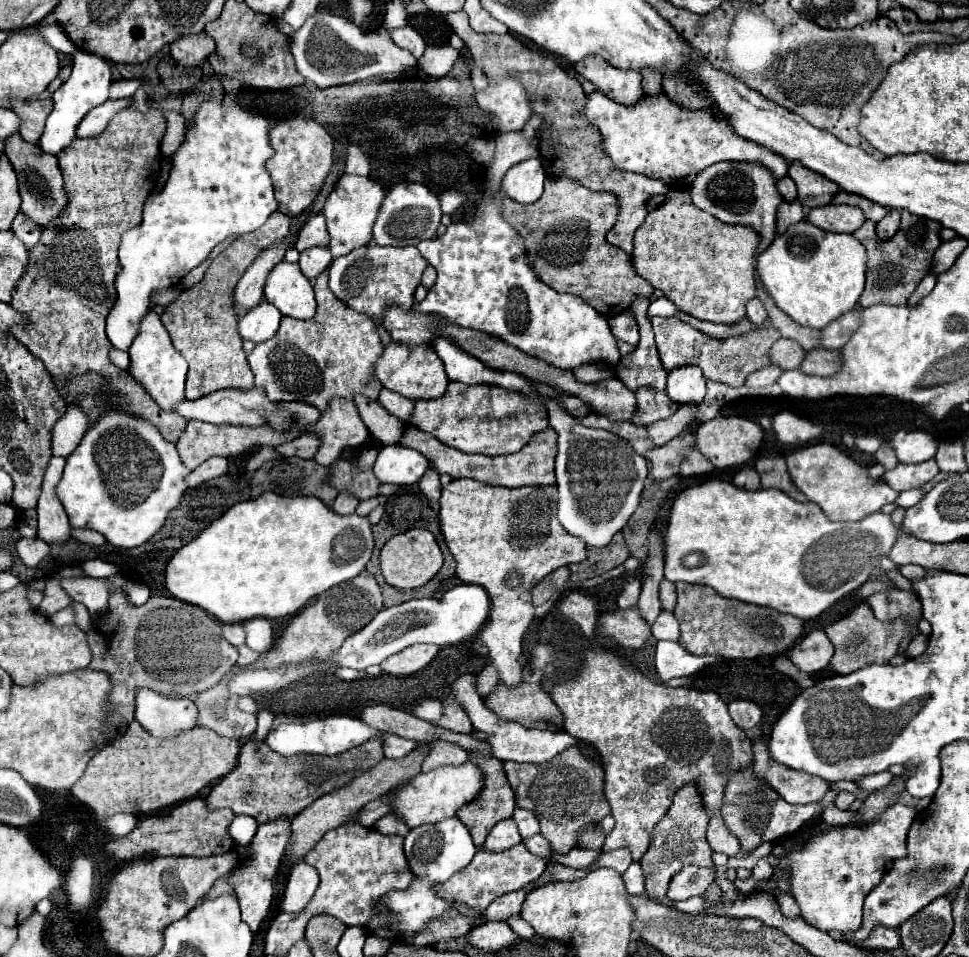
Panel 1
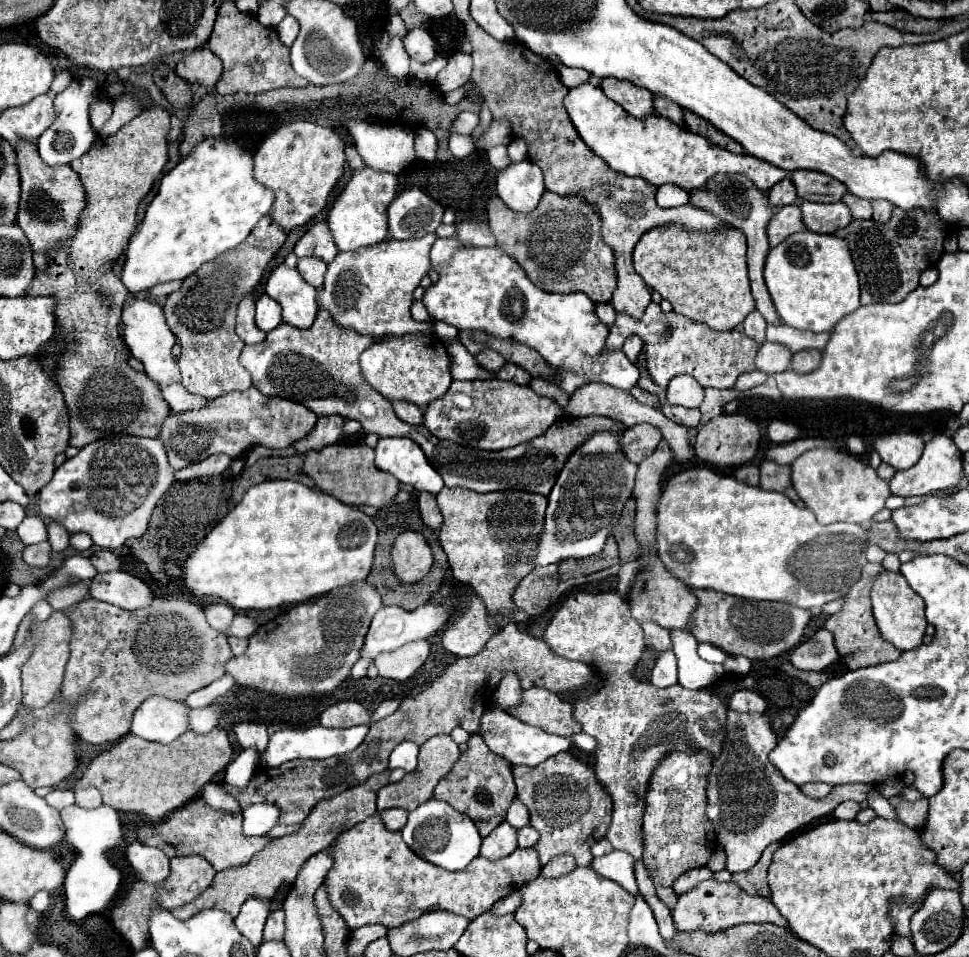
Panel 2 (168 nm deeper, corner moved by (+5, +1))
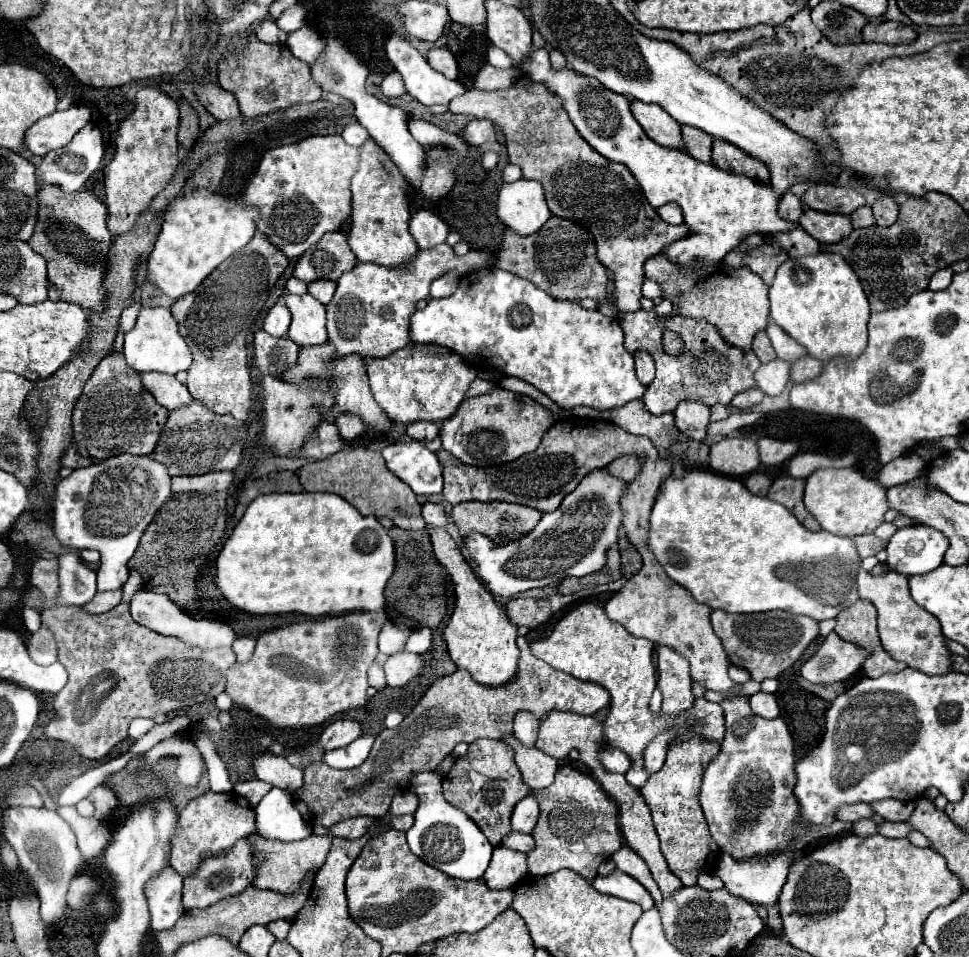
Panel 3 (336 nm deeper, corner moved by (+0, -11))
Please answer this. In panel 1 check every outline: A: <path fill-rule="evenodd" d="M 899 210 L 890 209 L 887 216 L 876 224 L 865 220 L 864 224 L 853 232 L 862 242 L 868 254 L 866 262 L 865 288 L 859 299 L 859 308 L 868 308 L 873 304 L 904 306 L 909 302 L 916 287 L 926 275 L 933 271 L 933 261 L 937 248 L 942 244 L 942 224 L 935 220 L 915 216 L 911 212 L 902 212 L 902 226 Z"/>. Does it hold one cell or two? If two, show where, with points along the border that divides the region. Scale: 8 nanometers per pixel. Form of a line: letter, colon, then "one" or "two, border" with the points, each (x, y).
A: two, border (876, 224), (875, 232), (880, 239), (887, 239), (900, 226)

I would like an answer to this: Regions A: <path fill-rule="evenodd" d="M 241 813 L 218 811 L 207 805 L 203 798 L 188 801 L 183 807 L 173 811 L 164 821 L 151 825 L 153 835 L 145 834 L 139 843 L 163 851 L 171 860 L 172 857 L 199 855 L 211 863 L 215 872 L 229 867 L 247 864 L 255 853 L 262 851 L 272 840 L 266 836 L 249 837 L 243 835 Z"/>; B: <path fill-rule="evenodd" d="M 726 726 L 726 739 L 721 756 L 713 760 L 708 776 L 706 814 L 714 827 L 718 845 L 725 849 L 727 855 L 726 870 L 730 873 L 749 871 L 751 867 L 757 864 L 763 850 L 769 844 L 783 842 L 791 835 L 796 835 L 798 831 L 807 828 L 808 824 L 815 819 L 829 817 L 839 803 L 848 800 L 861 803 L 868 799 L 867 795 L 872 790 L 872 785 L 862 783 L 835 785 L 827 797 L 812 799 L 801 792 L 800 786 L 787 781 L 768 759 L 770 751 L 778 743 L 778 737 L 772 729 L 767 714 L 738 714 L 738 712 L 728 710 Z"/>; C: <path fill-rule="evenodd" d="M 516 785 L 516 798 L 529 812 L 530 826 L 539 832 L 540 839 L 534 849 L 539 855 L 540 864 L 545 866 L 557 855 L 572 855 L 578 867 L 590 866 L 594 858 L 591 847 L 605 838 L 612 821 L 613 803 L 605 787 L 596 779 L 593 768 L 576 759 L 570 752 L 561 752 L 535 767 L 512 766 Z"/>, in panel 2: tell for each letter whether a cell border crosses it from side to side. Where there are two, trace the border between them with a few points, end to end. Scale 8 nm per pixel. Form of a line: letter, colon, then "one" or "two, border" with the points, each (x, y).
A: one
B: one
C: one

